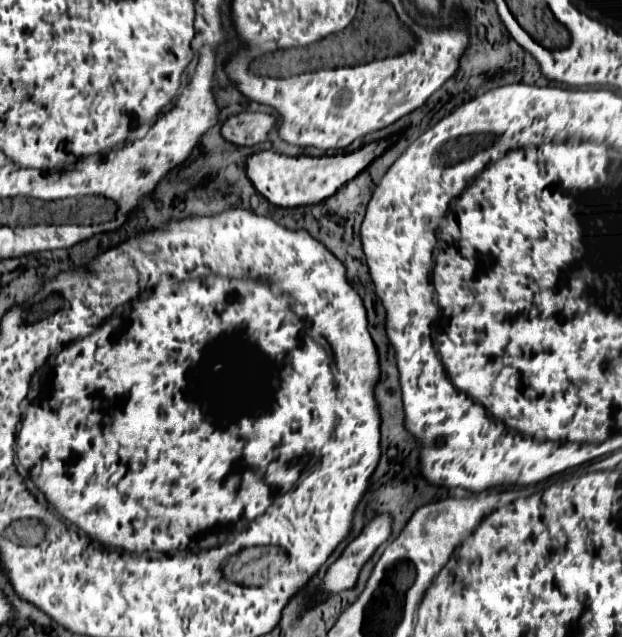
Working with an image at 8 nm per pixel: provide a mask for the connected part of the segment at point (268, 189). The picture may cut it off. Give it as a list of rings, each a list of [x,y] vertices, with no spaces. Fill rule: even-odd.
[[[396,134],[388,136],[388,140],[376,140],[370,144],[364,144],[362,148],[346,154],[336,156],[284,156],[272,150],[258,150],[246,158],[246,174],[254,188],[274,206],[280,208],[294,208],[294,206],[306,206],[316,204],[326,198],[330,198],[342,184],[356,178],[372,160],[376,160],[384,148],[388,148],[394,140],[398,140]]]

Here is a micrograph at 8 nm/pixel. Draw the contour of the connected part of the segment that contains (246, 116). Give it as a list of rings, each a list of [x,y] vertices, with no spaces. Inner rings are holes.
[[[240,112],[232,114],[222,122],[220,134],[238,146],[256,146],[266,140],[274,118],[262,112]]]

